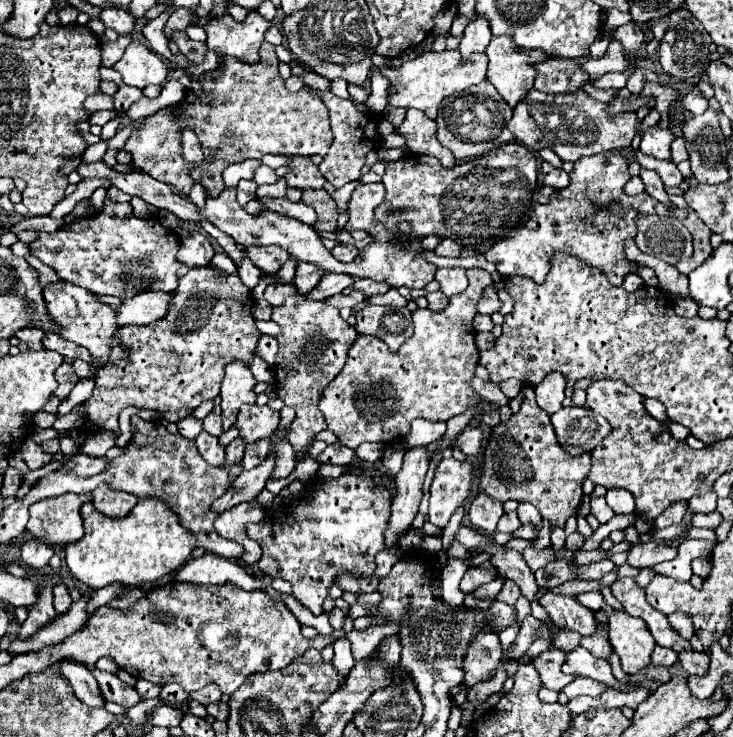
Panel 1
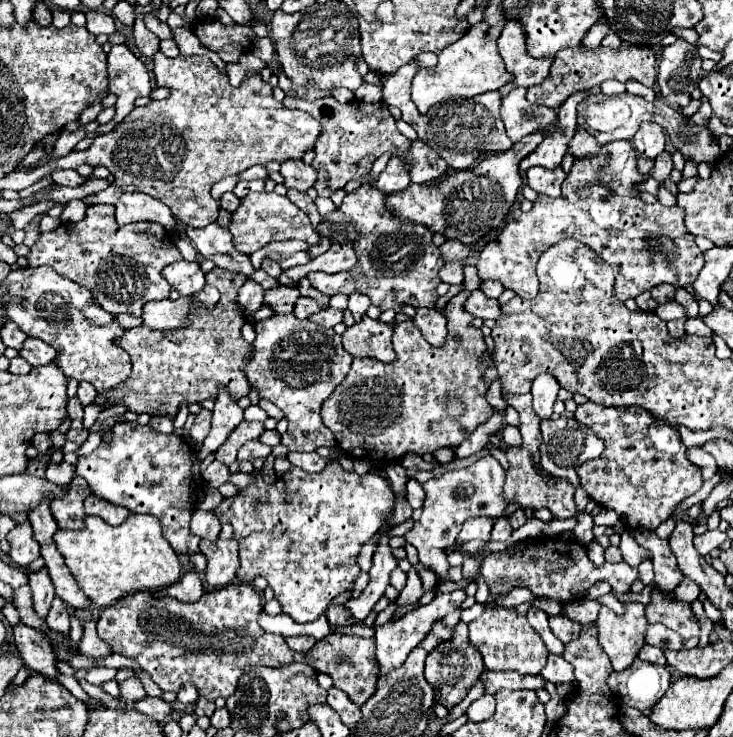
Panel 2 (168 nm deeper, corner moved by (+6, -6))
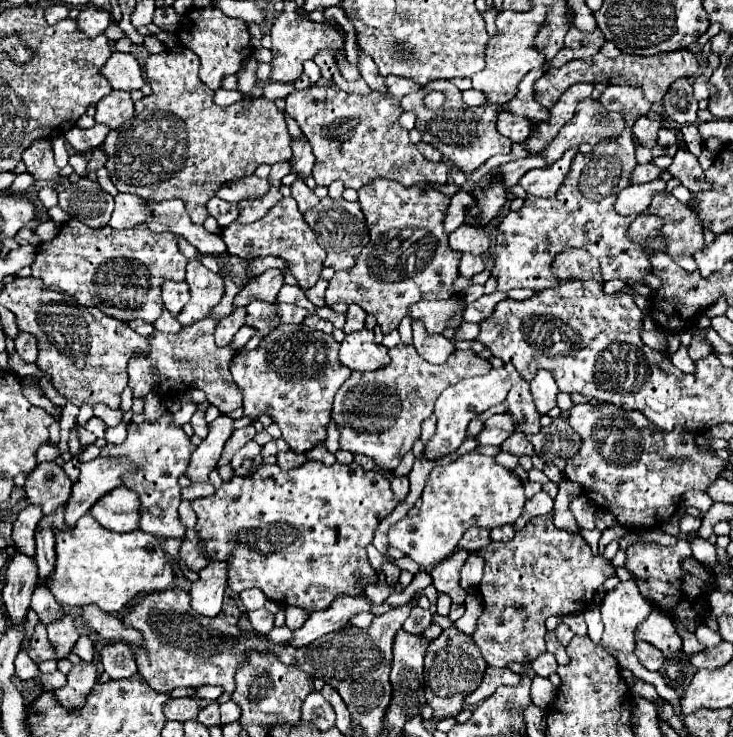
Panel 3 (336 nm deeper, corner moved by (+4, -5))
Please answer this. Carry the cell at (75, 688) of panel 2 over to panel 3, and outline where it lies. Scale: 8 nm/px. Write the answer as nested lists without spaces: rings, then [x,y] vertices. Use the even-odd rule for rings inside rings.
[[[20,651],[14,659],[14,667],[16,667],[16,679],[20,681],[28,681],[28,679],[34,679],[36,675],[40,675],[38,671],[38,665],[26,655],[26,651]]]

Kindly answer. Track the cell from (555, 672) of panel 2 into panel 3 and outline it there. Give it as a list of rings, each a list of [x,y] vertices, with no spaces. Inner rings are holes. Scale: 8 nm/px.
[[[548,651],[542,653],[542,657],[536,657],[534,661],[530,661],[530,667],[532,667],[532,671],[534,671],[536,675],[540,675],[540,677],[548,677],[550,673],[554,673],[554,671],[558,669],[554,655],[548,653]]]

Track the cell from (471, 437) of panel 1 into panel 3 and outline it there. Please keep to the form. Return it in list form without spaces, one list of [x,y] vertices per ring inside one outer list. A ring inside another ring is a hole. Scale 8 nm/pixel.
[[[508,413],[492,415],[484,421],[484,427],[478,435],[480,445],[502,445],[514,433],[514,419]]]

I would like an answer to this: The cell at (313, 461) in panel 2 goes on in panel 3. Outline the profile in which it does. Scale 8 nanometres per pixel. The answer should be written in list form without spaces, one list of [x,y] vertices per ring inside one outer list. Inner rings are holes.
[[[282,451],[276,455],[276,463],[280,469],[296,469],[306,461],[306,455],[294,451]]]

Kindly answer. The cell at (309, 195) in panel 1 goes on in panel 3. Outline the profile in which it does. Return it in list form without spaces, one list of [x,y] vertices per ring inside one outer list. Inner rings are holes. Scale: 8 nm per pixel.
[[[294,181],[292,183],[292,197],[298,201],[298,209],[300,209],[300,213],[306,213],[308,209],[312,209],[314,205],[318,205],[318,197],[314,195],[314,191],[304,183],[304,181]]]

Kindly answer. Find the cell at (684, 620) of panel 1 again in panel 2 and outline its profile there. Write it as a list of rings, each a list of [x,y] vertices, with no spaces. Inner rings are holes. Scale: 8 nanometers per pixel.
[[[648,624],[646,628],[646,642],[660,648],[660,650],[682,650],[684,640],[674,630],[668,630],[664,624]]]

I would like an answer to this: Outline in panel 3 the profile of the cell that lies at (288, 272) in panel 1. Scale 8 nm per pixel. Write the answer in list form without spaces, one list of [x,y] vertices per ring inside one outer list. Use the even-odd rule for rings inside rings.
[[[326,197],[326,199],[320,199],[320,203],[314,209],[310,209],[310,213],[304,215],[304,221],[310,225],[310,229],[318,237],[318,245],[322,245],[322,249],[326,249],[326,261],[324,261],[326,267],[352,269],[360,251],[370,241],[360,203]]]

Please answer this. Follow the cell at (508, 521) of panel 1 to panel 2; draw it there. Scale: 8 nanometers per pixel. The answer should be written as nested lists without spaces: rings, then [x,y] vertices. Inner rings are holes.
[[[498,518],[494,528],[492,528],[492,540],[504,542],[504,540],[510,538],[510,534],[512,534],[512,526],[510,526],[508,518]]]

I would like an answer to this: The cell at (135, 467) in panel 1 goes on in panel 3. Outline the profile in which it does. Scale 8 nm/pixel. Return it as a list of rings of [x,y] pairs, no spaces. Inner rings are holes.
[[[164,413],[160,419],[154,423],[144,421],[140,425],[130,423],[128,427],[128,437],[120,445],[106,445],[102,449],[102,455],[106,457],[130,457],[136,465],[138,471],[130,473],[124,477],[124,485],[132,491],[138,493],[142,501],[140,509],[140,531],[150,533],[158,539],[168,539],[176,537],[182,539],[186,533],[186,527],[178,519],[178,505],[180,505],[180,485],[178,477],[182,477],[188,469],[190,455],[196,449],[196,445],[190,443],[182,427],[174,425],[172,413]]]

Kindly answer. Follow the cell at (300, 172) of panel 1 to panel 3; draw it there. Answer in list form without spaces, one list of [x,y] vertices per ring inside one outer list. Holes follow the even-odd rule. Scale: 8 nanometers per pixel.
[[[306,137],[292,139],[292,151],[294,151],[294,157],[290,161],[292,171],[298,175],[298,179],[306,179],[308,175],[312,175],[312,169],[314,169],[314,163],[316,163],[316,157],[314,157]]]

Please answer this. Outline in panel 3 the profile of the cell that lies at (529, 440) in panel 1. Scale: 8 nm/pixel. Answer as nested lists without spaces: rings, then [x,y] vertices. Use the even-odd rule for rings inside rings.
[[[506,363],[504,365],[506,371],[510,373],[512,379],[512,389],[508,393],[508,413],[512,415],[512,419],[518,423],[522,433],[538,433],[540,431],[540,413],[534,407],[528,383],[520,377],[520,373],[514,369],[514,365]]]

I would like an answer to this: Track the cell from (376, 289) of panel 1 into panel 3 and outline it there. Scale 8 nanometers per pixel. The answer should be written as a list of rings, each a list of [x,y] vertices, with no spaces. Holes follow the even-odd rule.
[[[350,305],[348,307],[348,313],[346,313],[346,325],[344,325],[344,333],[352,333],[352,331],[360,331],[364,329],[364,319],[366,319],[366,313],[362,307],[358,305]]]

